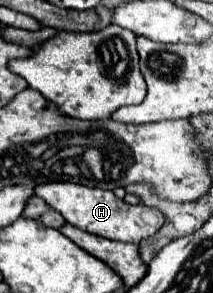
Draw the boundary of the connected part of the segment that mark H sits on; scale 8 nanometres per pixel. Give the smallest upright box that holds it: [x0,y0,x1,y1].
[35,182,163,244]

